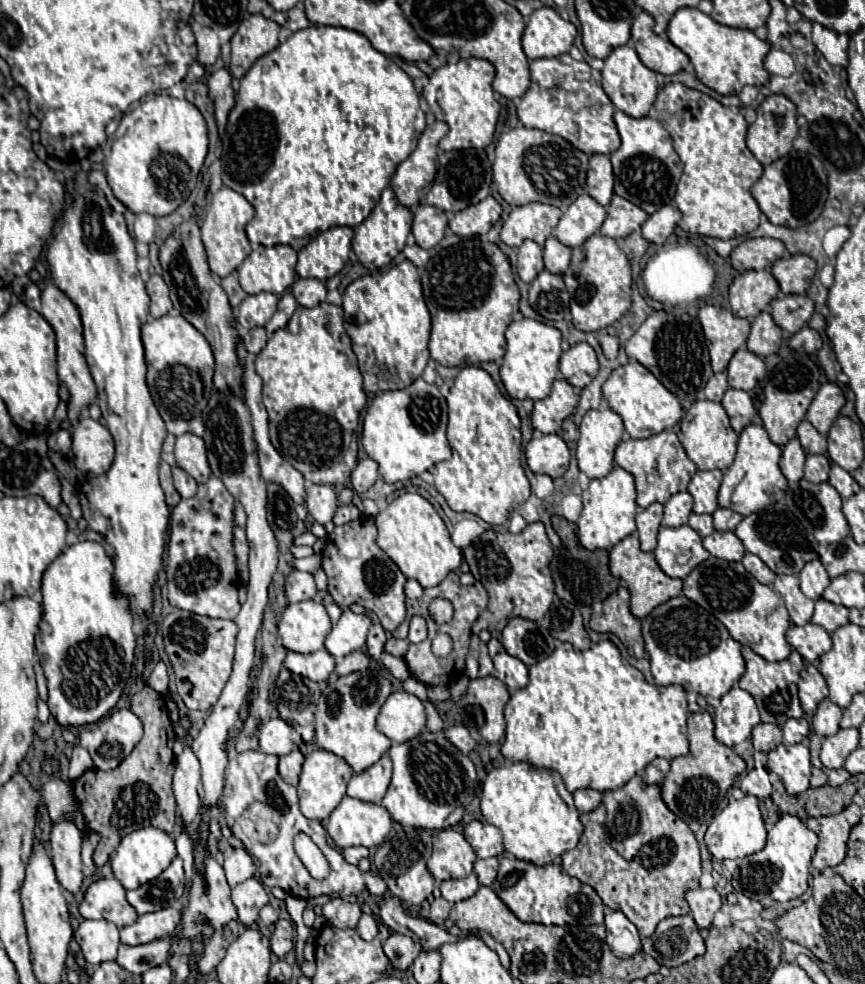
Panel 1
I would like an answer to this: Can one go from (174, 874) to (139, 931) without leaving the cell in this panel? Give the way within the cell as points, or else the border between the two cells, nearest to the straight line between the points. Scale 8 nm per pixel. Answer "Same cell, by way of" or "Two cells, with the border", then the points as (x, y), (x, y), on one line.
Two cells, with the border (139, 917), (142, 914), (162, 910), (162, 908), (178, 908)

